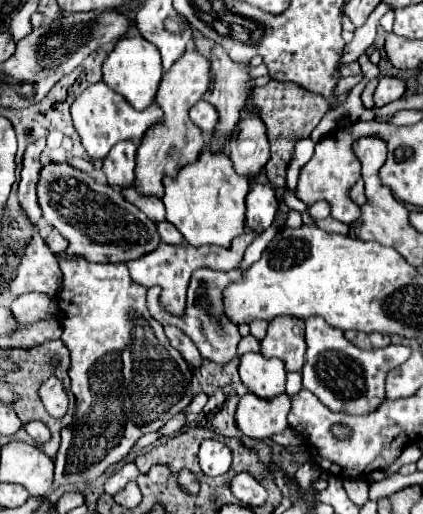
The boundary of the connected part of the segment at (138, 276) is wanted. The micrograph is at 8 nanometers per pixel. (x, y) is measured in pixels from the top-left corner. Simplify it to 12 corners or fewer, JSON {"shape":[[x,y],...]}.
{"shape":[[257,235],[231,247],[161,243],[129,261],[131,277],[159,285],[161,307],[185,311],[189,277],[199,267],[237,269]]}

